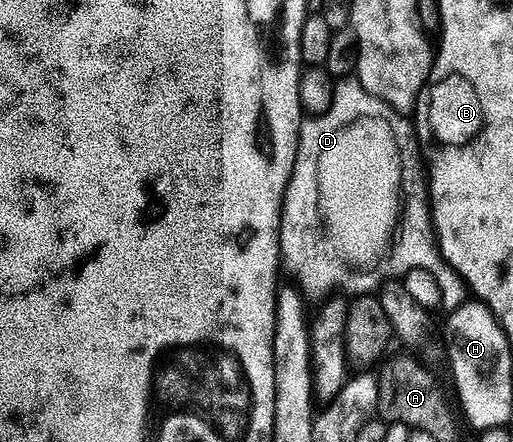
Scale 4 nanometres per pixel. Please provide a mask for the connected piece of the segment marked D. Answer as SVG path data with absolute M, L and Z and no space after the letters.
M355 79L337 80L332 86L332 102L329 103L328 109L323 113L305 116L301 120L298 151L296 152L288 186L284 192L284 208L280 211L280 256L283 268L285 270L289 269L290 272L296 275L297 279L295 278L295 280L298 282L299 288L309 298L320 297L319 299L324 299L333 291L344 289L349 289L349 291L344 291L352 295L376 291L389 278L400 279L412 269L425 269L430 271L430 275L434 275L434 279L438 279L438 287L442 291L440 305L443 308L446 307L445 310L457 309L466 300L464 280L446 264L444 256L440 254L440 247L436 243L436 234L432 228L432 215L428 199L426 169L422 164L422 154L414 132L413 122L405 114L397 113L395 109L391 109L382 99L367 93L361 87L359 81Z

